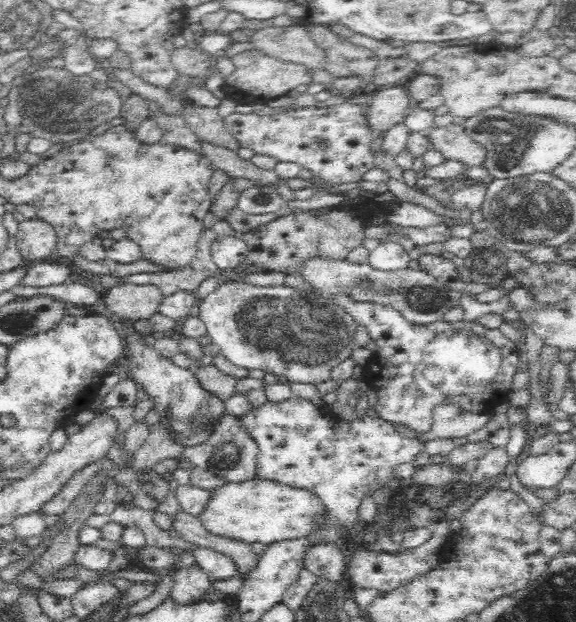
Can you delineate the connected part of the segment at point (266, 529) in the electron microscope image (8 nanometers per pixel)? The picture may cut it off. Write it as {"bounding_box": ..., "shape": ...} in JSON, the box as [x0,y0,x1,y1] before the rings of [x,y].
{"bounding_box":[198,480,326,546],"shape":[[[269,480],[226,482],[210,493],[210,501],[198,517],[205,531],[246,544],[258,542],[267,546],[286,538],[307,536],[317,528],[315,521],[326,517],[322,502],[314,494]]]}

